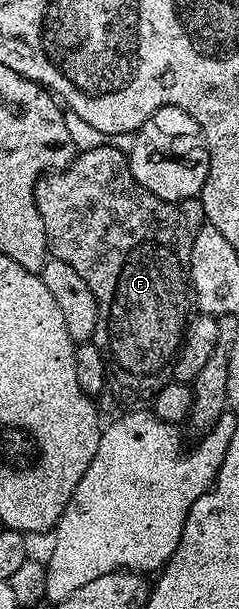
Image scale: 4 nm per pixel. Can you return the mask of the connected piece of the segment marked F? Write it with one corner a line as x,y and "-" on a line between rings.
94,146
77,155
74,161
65,170
47,173
38,179
34,186
34,199
36,208
44,220
46,229
46,244
49,253
53,257
64,260
88,284
92,296
98,305
98,319
94,329
92,345
98,349
100,356
104,356
106,365
105,389
119,402
122,408
142,408
153,403
156,392
164,388
164,384
171,381
172,363
178,356
178,347
182,345
182,336
186,329
188,313
186,314
186,301
189,303
192,298
192,287
190,284
190,257
192,256
192,244
196,240
196,232
204,224
202,203
198,198
190,198
187,202
169,202
152,196
143,186
134,181
130,171
130,160
125,149
117,150
114,146

